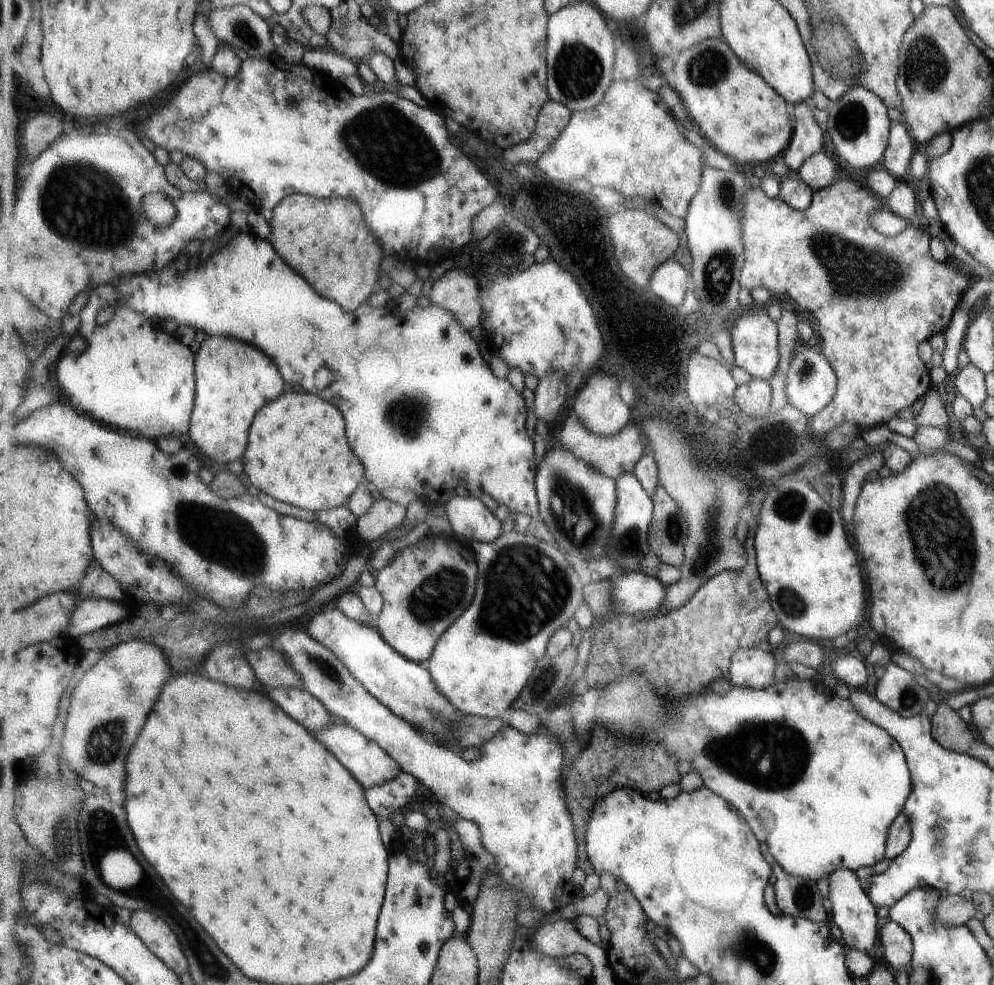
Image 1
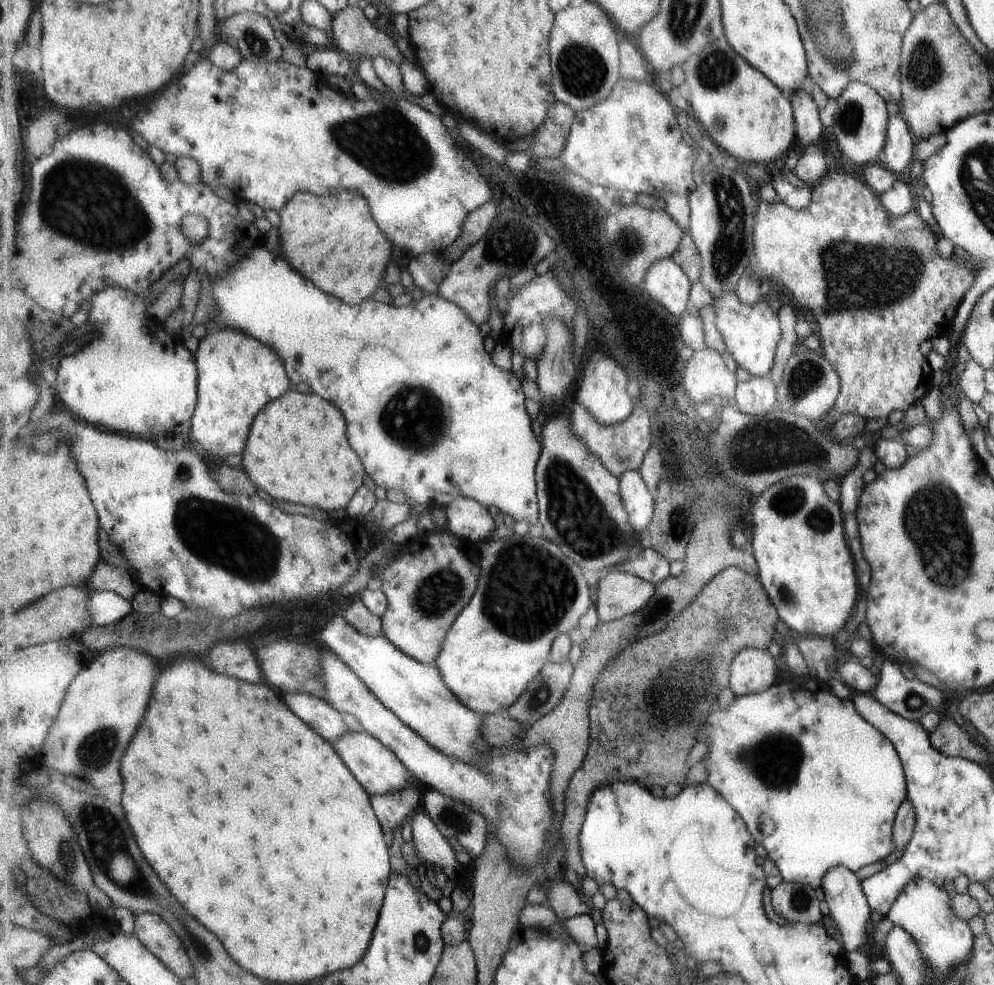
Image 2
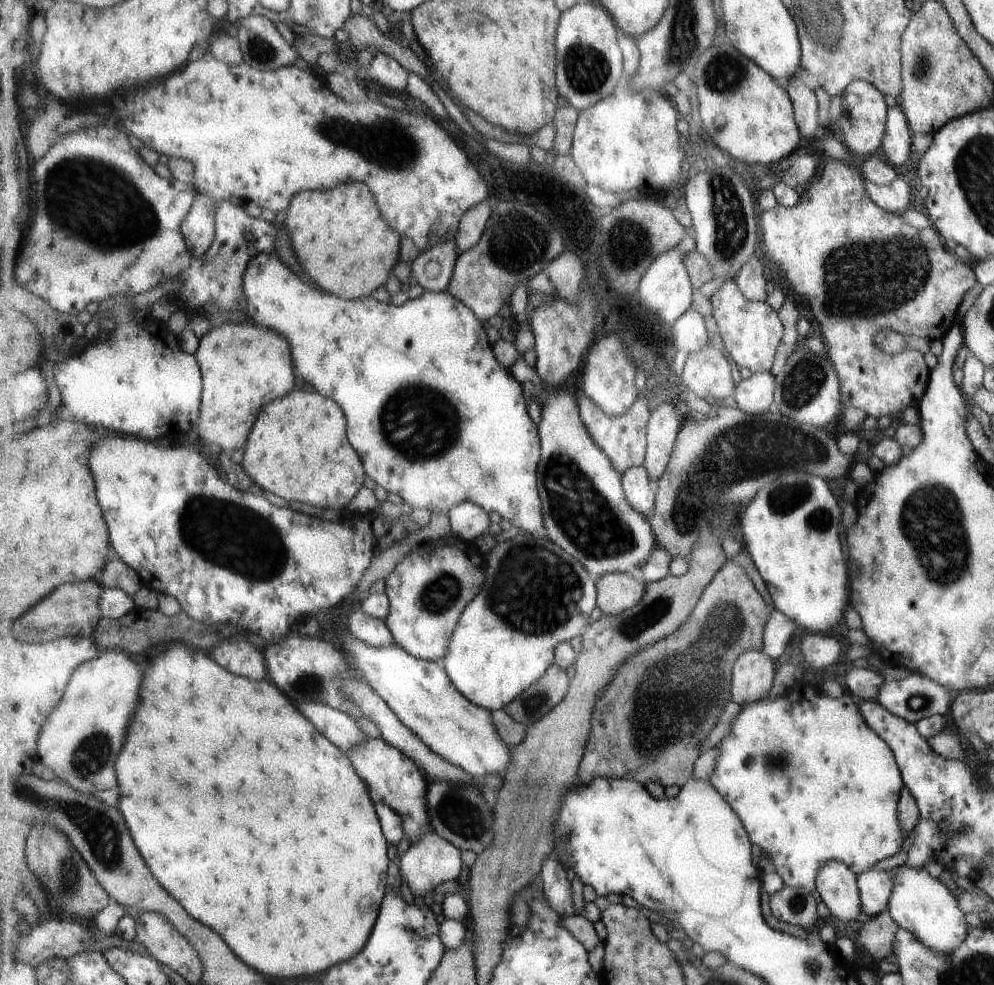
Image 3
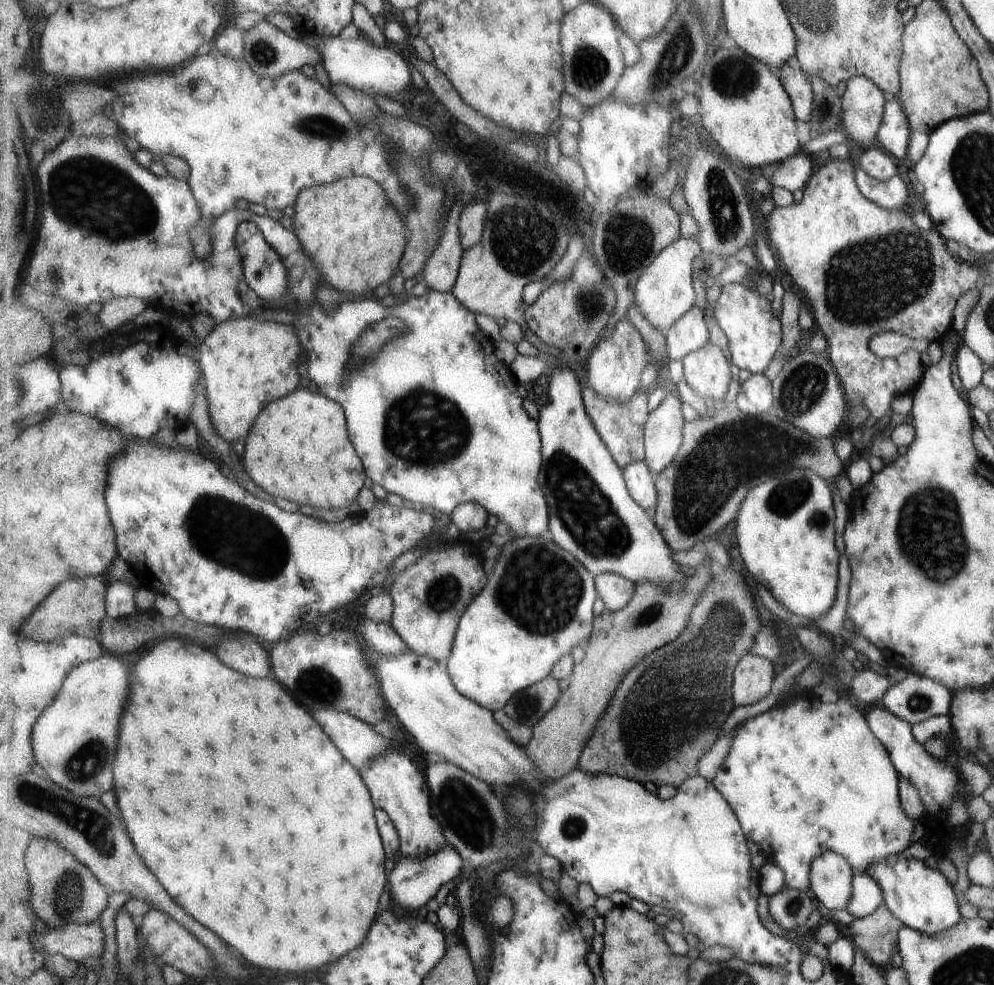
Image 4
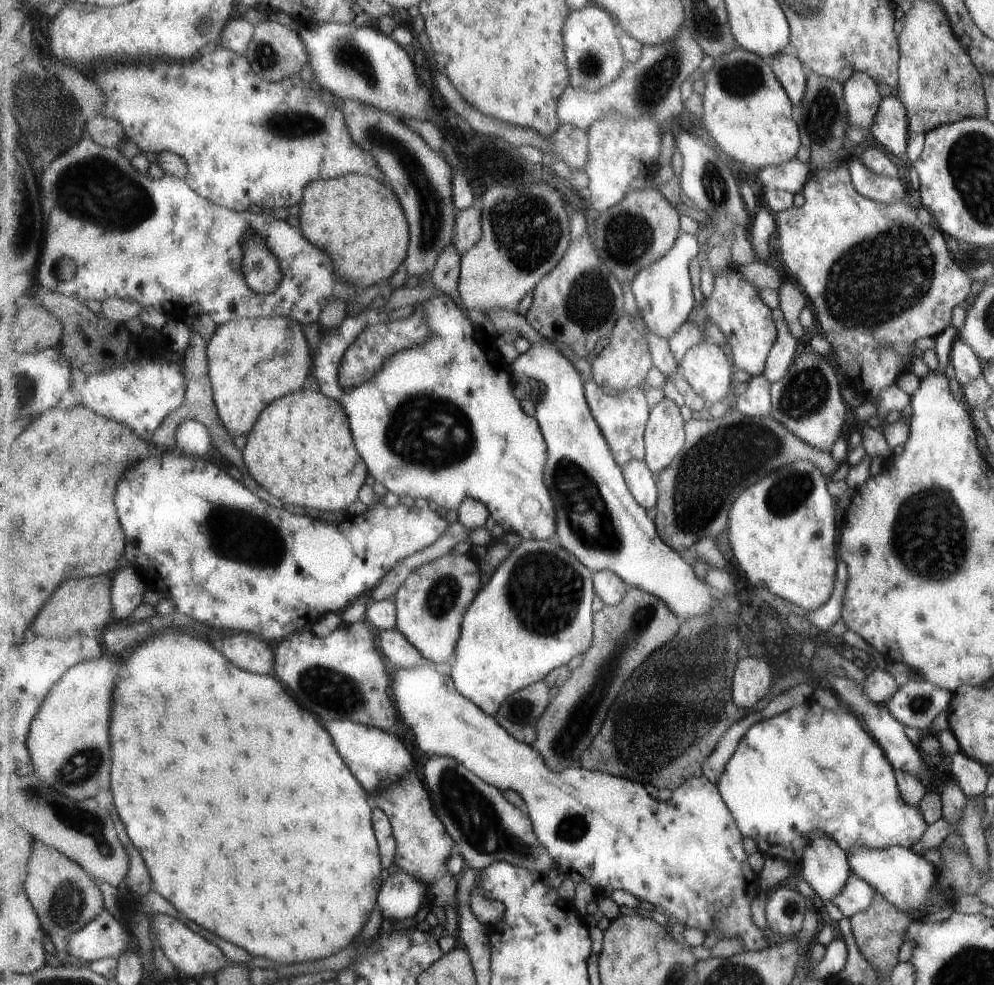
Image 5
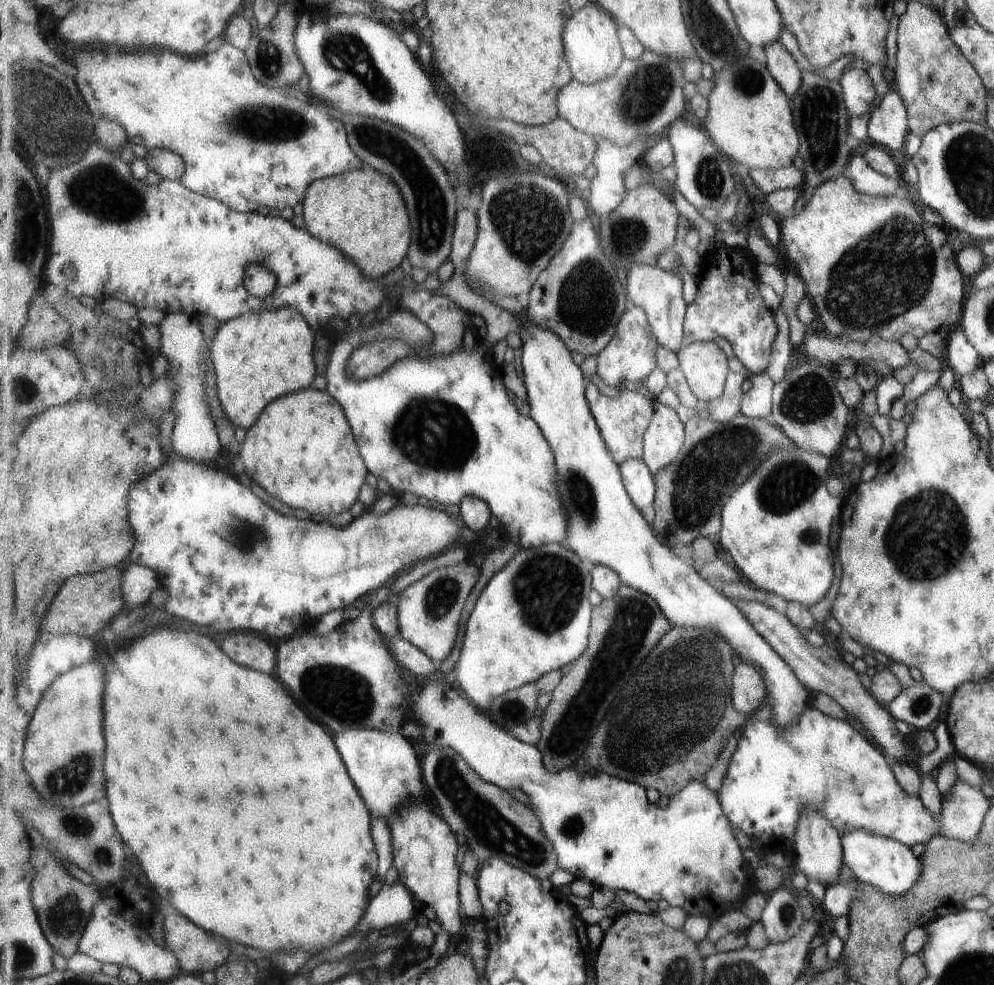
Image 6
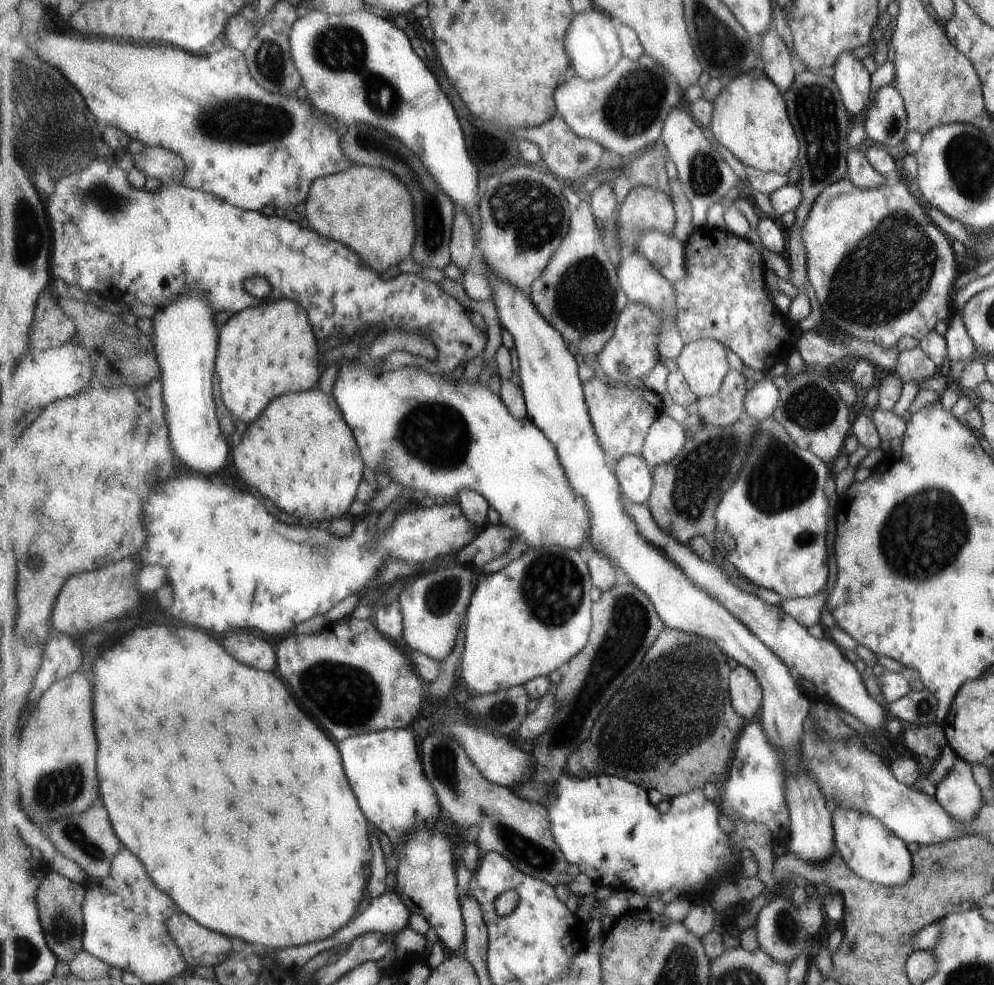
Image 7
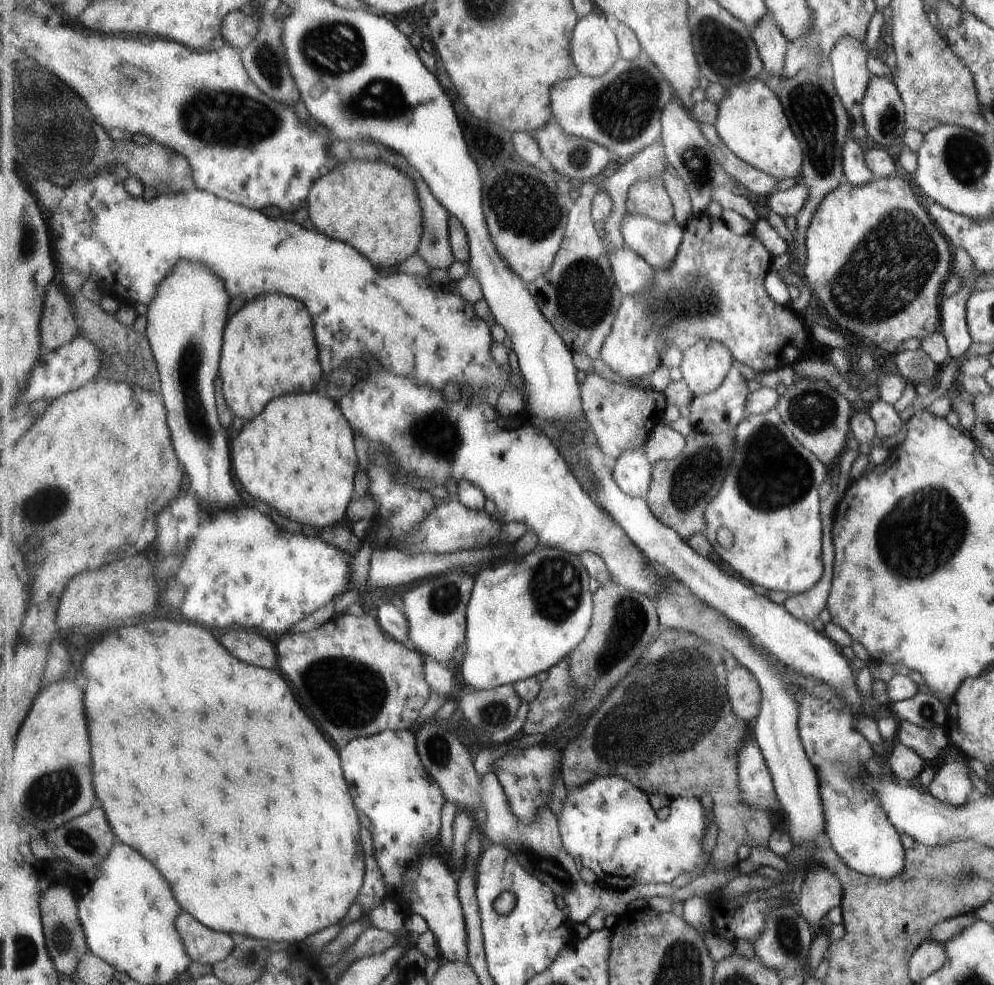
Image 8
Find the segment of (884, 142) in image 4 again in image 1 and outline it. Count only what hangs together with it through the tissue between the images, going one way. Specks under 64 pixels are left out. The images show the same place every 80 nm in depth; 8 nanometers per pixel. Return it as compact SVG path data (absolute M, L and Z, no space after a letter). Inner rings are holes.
M902 121L890 124L888 142L880 166L895 180L901 181L905 174L909 174L910 160L914 155L913 142Z

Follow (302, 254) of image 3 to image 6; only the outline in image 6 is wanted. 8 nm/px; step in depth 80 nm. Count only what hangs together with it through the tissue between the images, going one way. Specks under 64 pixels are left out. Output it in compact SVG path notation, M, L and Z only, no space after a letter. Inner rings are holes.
M365 168L357 172L346 172L337 178L326 178L315 182L309 188L305 212L307 212L305 218L309 224L309 232L317 234L317 238L337 246L339 250L345 250L345 254L349 254L349 258L353 258L353 262L357 262L357 266L361 266L361 270L369 274L369 278L381 278L391 270L399 268L403 260L408 258L412 248L412 220L404 194L401 194L401 189L388 176L375 169Z

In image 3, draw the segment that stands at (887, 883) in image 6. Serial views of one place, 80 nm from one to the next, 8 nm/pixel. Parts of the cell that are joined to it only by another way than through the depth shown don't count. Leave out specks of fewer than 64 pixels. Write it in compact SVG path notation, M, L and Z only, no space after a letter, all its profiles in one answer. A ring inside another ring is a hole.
M903 867L891 878L892 887L886 912L899 927L917 937L926 948L936 953L949 954L964 941L966 928L964 914L959 910L955 898L939 879L931 877L925 869Z

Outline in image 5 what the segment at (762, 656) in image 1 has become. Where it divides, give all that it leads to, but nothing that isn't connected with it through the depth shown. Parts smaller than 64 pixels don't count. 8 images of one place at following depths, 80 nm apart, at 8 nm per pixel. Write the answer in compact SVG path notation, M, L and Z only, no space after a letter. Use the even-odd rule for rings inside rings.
M744 657L734 672L733 696L740 708L753 710L773 686L773 668L763 659Z

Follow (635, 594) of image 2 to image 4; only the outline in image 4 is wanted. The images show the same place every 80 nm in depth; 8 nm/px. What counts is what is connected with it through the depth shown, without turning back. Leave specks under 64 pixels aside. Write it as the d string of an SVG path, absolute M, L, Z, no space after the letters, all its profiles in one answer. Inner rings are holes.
M603 573L596 576L598 596L605 608L618 611L631 602L637 584L617 573Z

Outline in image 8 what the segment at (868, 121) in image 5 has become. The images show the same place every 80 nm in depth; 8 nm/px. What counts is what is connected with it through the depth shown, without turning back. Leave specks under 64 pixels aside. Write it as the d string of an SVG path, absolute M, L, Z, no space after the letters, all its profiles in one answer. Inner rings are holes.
M842 36L828 56L831 63L831 83L852 124L860 121L860 104L870 77L865 59L868 54L862 41Z

